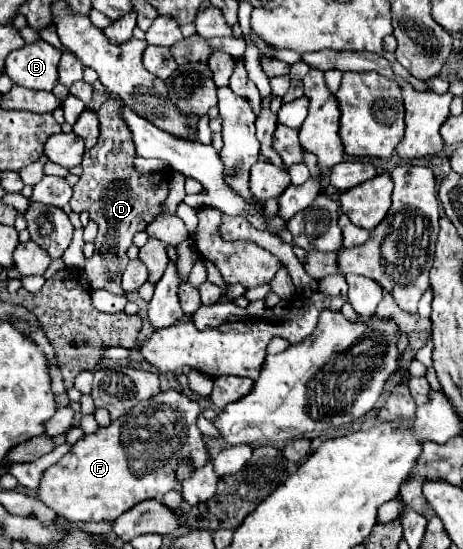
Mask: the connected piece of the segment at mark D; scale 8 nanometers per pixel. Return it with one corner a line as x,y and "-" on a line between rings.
108,97
104,105
98,109
100,117
100,137
98,143
84,153
82,161
82,177
72,187
74,195
70,199
70,207
76,213
88,211
90,217
98,223
96,251
90,259
86,259
84,273
92,289
104,289
114,295
122,295
124,289
120,285
120,277
126,269
128,255
126,249
132,245
132,237
146,229
148,223
156,219
162,211
162,203
168,197
170,171
154,171
140,173
134,167
136,149
132,145
132,135
128,133
128,125
120,121
120,105
118,97

